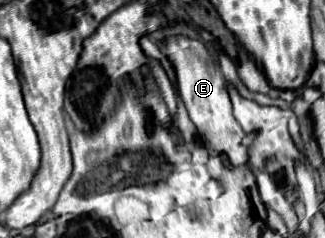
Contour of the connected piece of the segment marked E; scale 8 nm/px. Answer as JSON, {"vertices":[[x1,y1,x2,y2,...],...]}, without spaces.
{"vertices":[[167,36,163,40,163,54,167,56,167,60,175,70,179,94,187,106,189,118,197,126,203,146,209,152,223,152,223,156,229,158,229,164,231,164,231,158,241,158,243,160,241,164,247,164,247,150,243,150,241,146,241,138,245,132,241,130,241,126,233,116,231,100,225,88,225,78,219,66,209,56,205,44,201,40,193,40,187,36]]}

